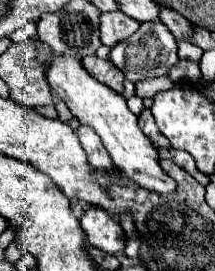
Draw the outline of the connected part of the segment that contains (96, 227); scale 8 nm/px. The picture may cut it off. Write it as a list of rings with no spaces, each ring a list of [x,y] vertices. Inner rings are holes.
[[[86,209],[80,217],[80,225],[92,247],[102,249],[110,255],[116,255],[124,249],[124,231],[120,223],[114,221],[114,217],[110,217],[104,209]]]

